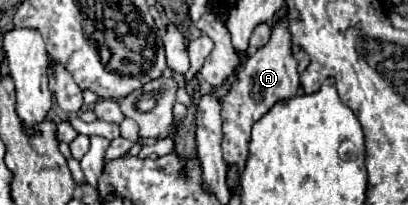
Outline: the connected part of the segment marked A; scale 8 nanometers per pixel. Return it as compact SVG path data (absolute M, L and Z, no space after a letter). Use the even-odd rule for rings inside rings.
M279 20L271 32L271 40L267 46L255 50L245 68L239 70L237 84L229 90L229 94L221 100L221 116L223 116L223 158L227 164L235 164L239 174L245 168L245 160L249 158L249 132L251 126L277 104L277 100L289 100L297 96L299 90L299 74L297 62L291 56L291 38L285 28L285 22Z

